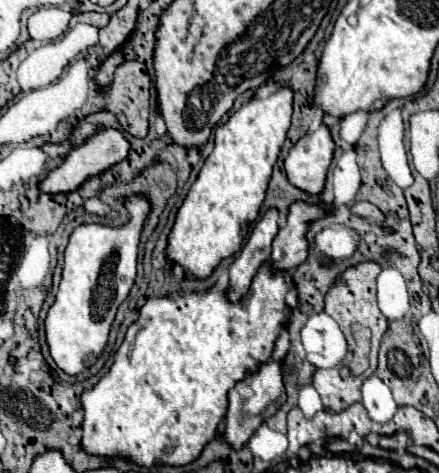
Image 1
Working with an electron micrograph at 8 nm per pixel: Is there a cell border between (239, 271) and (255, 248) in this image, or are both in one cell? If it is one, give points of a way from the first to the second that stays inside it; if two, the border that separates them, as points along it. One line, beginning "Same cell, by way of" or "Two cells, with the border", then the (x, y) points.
Same cell, by way of (246, 258)

